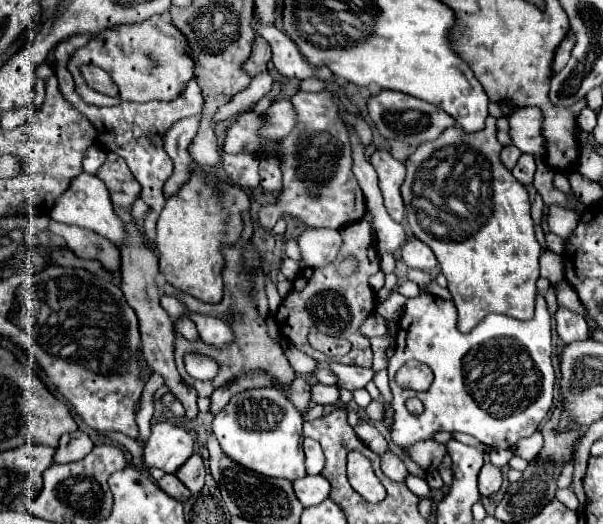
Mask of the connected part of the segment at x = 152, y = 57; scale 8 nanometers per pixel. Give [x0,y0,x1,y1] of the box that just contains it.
[69,16,193,106]

